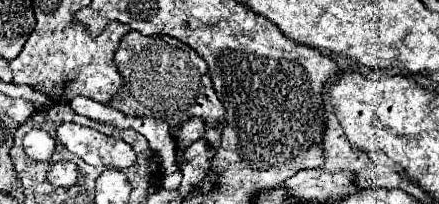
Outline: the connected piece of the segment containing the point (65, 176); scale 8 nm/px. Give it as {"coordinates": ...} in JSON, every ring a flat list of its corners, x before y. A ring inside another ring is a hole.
{"coordinates":[[64,161,64,165,52,165,48,171,48,181,62,187,72,185,76,181,76,165,70,161]]}

